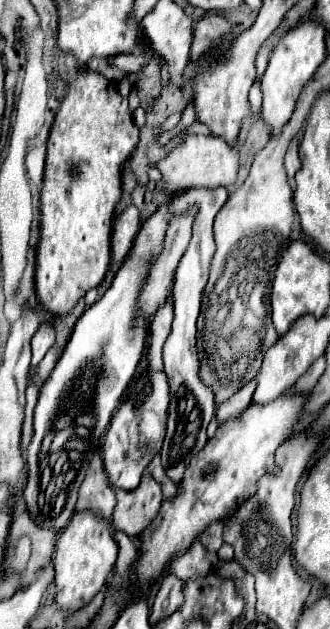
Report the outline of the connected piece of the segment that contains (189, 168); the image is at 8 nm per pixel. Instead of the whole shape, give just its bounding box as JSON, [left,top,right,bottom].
[155,136,237,196]

